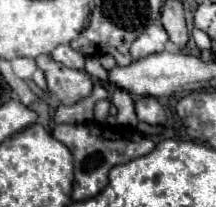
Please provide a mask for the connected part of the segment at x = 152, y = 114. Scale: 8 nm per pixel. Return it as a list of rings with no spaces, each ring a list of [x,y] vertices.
[[[140,97],[136,101],[136,115],[140,121],[146,121],[150,125],[160,125],[166,121],[164,109],[154,97]]]

